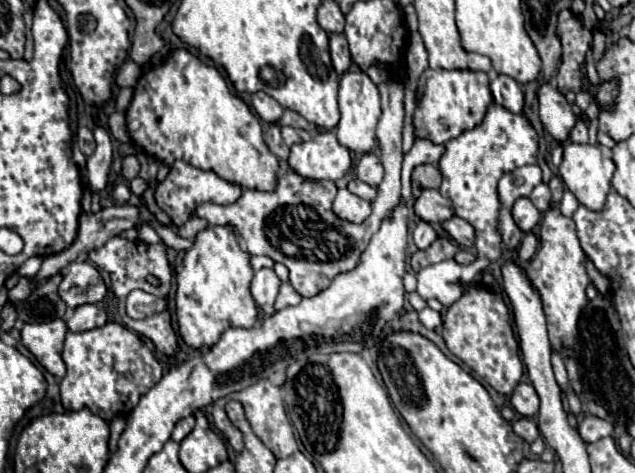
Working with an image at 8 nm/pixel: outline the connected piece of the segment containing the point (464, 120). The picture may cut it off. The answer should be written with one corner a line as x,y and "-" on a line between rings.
427,69
419,79
419,91
421,97
417,99
417,109
413,115
415,135
427,137
433,143
447,143
463,131
479,125
487,113
487,107
493,103
489,77
483,71

